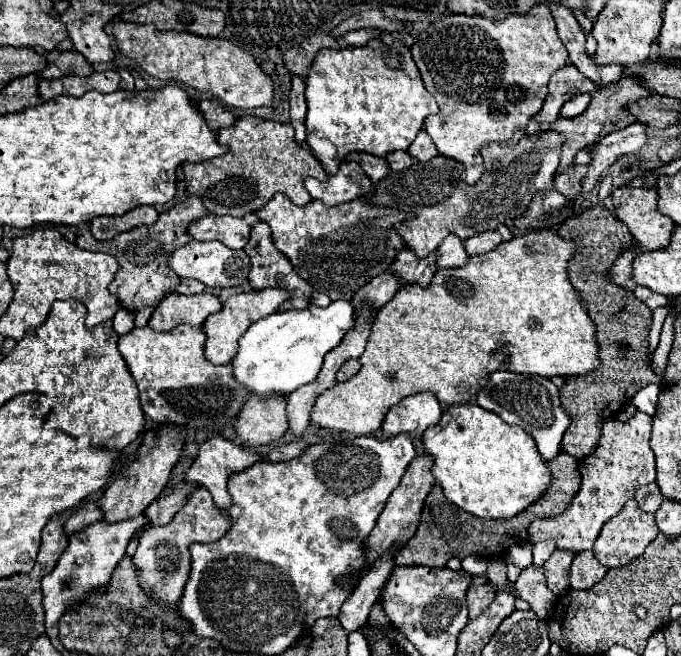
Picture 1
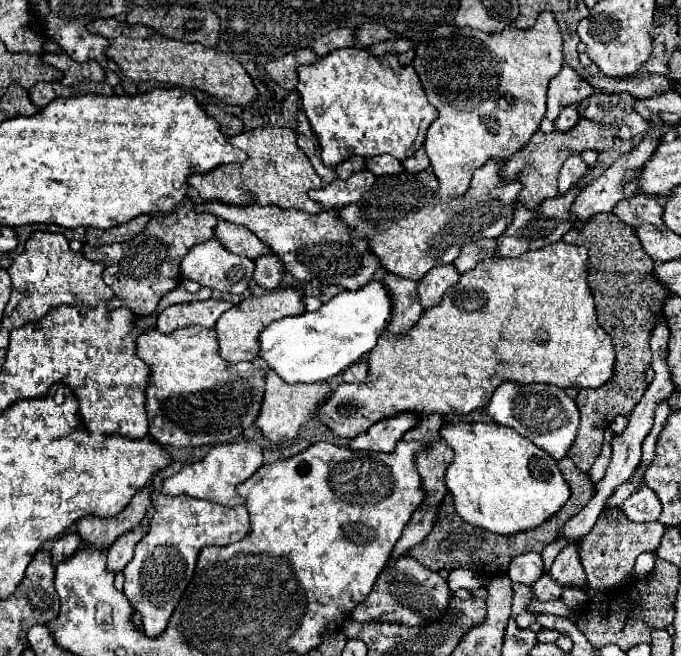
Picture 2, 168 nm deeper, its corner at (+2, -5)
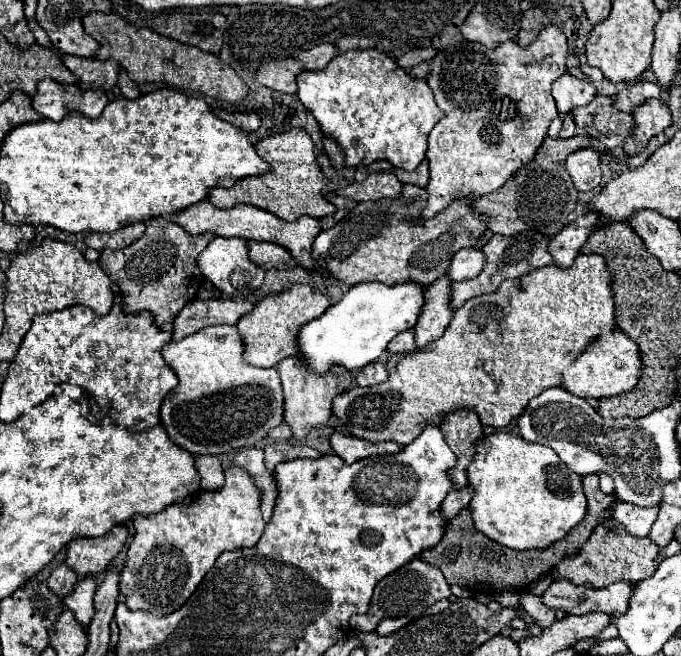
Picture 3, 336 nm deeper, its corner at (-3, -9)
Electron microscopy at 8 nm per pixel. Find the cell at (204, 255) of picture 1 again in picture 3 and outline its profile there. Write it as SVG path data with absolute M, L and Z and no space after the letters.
M214 238L200 254L198 266L202 274L230 298L246 298L264 282L264 270L250 260L248 242L242 238Z

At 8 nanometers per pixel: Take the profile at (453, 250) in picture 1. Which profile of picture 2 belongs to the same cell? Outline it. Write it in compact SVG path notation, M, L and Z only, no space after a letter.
M453 264L431 268L421 280L419 280L419 300L423 308L431 308L441 302L445 290L453 284L457 284L459 272L453 268Z

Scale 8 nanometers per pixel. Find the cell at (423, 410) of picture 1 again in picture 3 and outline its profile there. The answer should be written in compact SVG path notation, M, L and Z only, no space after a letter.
M334 432L334 436L330 436L330 446L332 446L332 452L338 454L346 464L352 464L368 456L376 456L376 454L396 454L402 448L396 442L374 444L356 436L346 436L342 432Z

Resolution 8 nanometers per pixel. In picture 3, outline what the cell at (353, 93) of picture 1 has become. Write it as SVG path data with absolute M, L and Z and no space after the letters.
M348 50L334 56L324 70L304 70L298 74L298 98L316 116L324 134L332 136L346 154L346 166L372 164L378 160L390 162L394 168L414 170L426 154L426 138L444 112L434 102L434 94L426 80L412 80L410 74L384 52L378 50Z

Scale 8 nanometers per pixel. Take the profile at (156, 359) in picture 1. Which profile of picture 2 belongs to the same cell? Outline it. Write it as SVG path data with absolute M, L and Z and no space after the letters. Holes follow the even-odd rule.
M187 326L171 334L149 330L137 338L135 354L149 366L149 380L157 388L157 412L155 402L147 400L149 434L155 442L177 448L225 444L255 422L265 390L265 372L251 362L229 364L221 360L217 348L215 330L203 326ZM157 420L161 428L155 426Z

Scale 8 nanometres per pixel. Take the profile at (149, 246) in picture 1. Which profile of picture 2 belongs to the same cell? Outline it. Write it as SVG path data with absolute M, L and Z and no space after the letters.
M189 200L171 214L153 216L147 228L129 242L109 246L83 244L81 252L89 260L99 260L105 264L103 280L113 290L113 298L107 302L109 310L123 306L129 308L135 316L147 316L157 308L157 302L179 284L179 262L191 246L213 238L215 224L217 218L213 214L195 212L195 202Z

